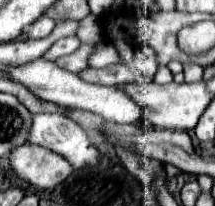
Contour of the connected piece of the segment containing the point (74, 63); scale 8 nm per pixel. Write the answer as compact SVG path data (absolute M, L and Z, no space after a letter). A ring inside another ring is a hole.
M84 43L84 45L78 47L78 51L74 51L74 53L70 53L70 55L64 55L64 57L58 59L56 63L58 63L60 67L72 71L72 73L80 73L80 71L88 69L88 59L90 59L92 53L94 53L94 45L86 45L86 43Z

